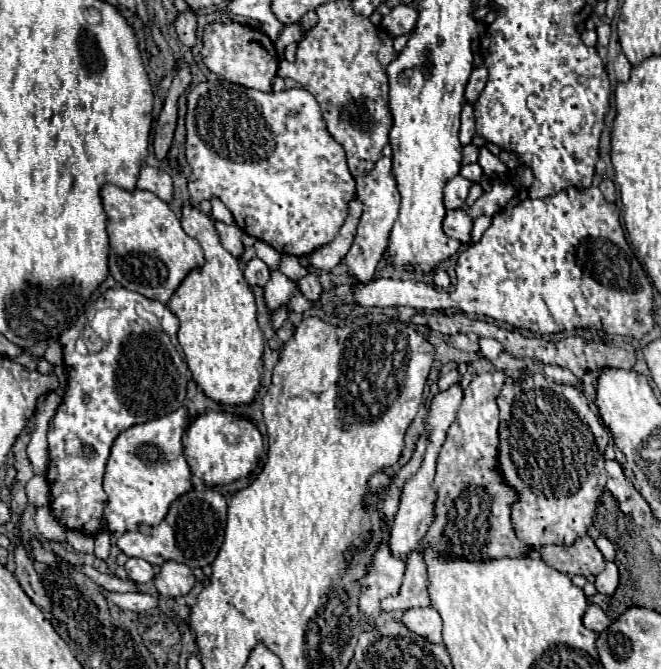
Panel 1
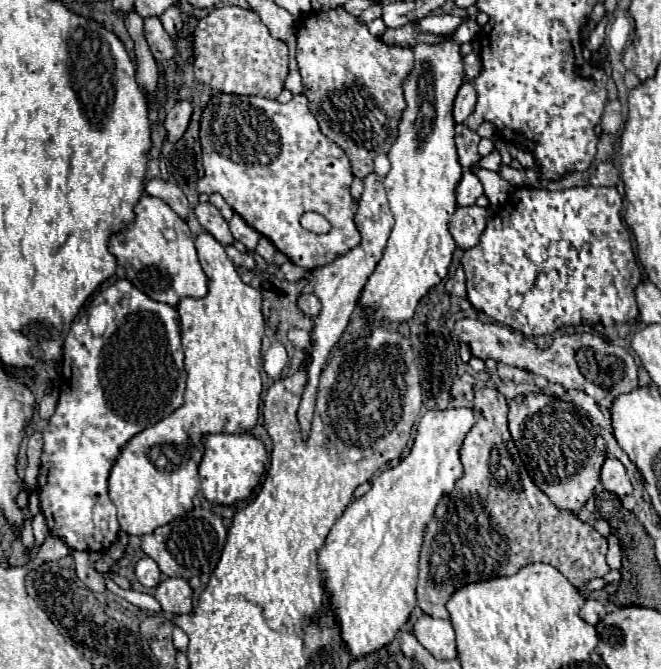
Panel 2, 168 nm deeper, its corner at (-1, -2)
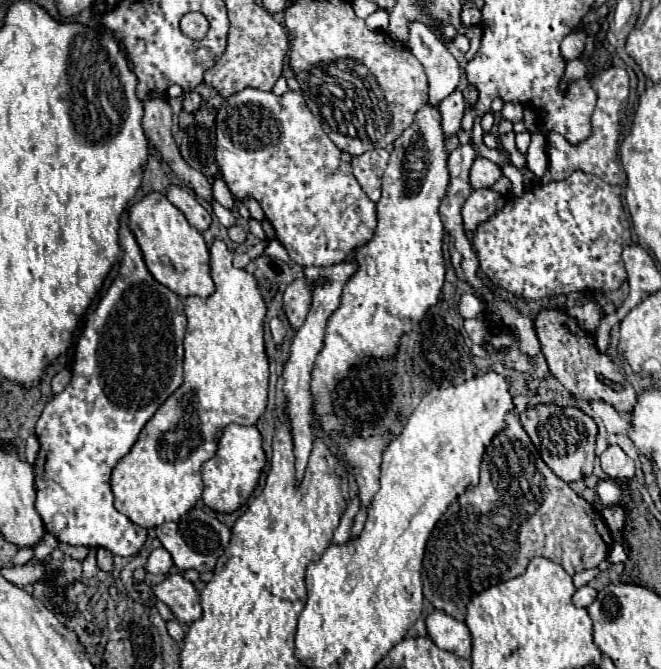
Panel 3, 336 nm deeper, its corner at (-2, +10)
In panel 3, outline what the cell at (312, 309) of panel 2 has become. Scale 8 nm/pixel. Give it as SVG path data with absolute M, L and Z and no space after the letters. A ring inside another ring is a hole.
M305 278L293 280L283 292L283 312L295 330L301 328L311 306L311 288Z

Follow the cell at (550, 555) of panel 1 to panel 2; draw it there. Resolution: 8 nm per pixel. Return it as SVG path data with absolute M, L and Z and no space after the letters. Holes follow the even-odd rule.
M480 386L474 392L472 408L480 412L480 418L460 446L464 474L454 490L440 500L434 518L424 528L416 588L418 606L432 618L448 618L444 604L456 588L468 582L512 576L532 562L554 566L576 588L584 588L588 580L608 574L606 538L574 514L554 508L524 472L508 432L504 394L492 386Z

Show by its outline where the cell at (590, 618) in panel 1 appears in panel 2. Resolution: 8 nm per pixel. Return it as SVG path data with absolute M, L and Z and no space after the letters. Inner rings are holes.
M588 598L580 610L580 618L592 626L596 626L604 616L606 616L606 608L602 606L602 602L592 600L592 598Z

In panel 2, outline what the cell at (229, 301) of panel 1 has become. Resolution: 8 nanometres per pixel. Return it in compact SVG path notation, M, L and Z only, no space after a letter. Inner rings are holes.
M202 232L194 238L200 264L208 276L208 294L204 298L182 298L178 304L180 324L182 324L182 348L186 354L186 394L184 406L160 420L158 424L142 430L122 448L116 458L110 478L108 492L110 500L118 508L118 522L126 534L144 536L152 534L158 526L168 524L172 518L188 512L192 500L200 490L198 464L204 452L202 436L214 432L248 432L258 420L258 406L262 394L262 336L264 336L264 318L262 318L262 300L260 292L244 284L236 272L236 266L226 254L226 248L210 234Z

